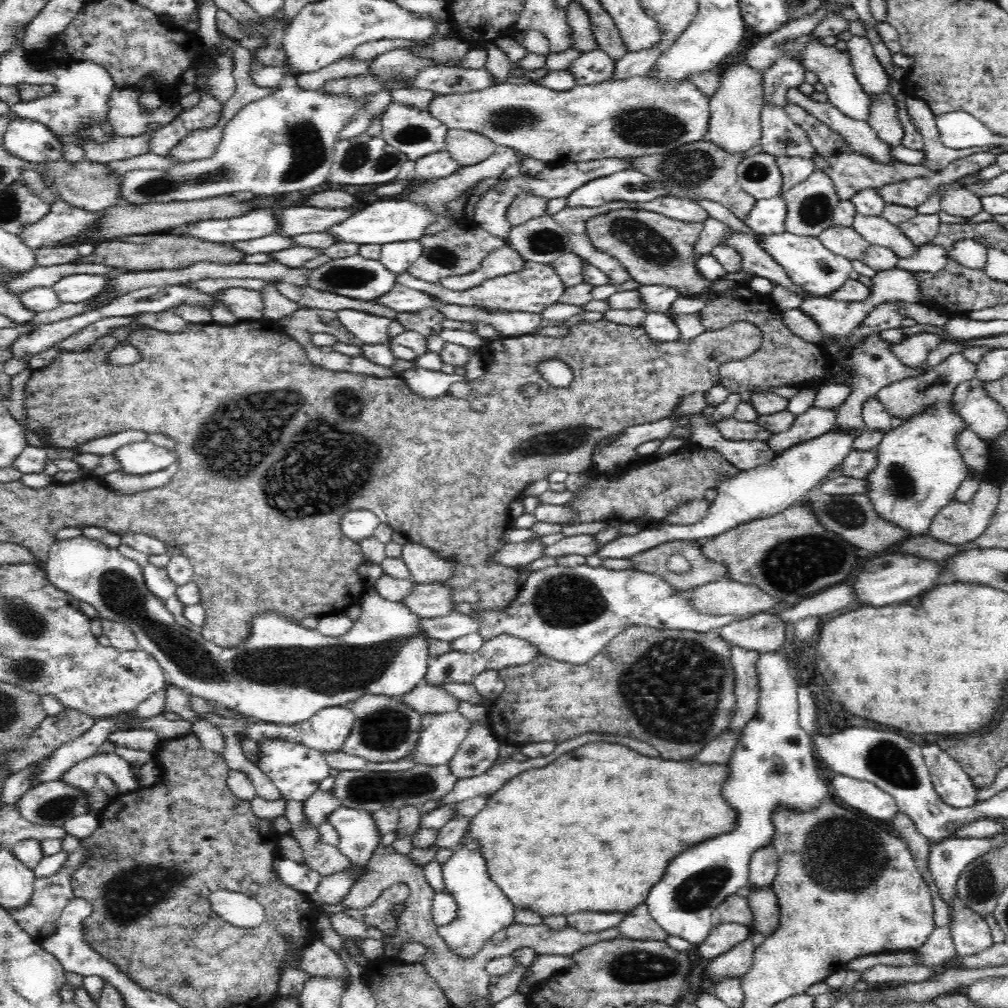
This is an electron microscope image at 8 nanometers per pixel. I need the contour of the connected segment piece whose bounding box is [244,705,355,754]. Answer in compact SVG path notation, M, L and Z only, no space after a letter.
M332 706L319 710L308 720L292 724L281 725L266 721L244 722L246 723L246 732L250 739L257 742L268 741L269 739L284 739L284 741L294 741L298 745L306 746L324 753L341 751L342 746L346 743L348 736L352 732L355 723L355 714L346 706Z

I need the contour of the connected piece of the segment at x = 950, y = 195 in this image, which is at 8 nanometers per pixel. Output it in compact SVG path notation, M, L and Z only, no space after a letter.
M942 185L937 195L940 199L941 210L948 214L970 218L982 212L980 197L964 186Z

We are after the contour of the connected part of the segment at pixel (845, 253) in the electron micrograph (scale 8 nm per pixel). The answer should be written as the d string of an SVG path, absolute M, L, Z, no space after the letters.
M834 226L817 236L822 244L836 254L848 260L861 259L871 245L854 227Z

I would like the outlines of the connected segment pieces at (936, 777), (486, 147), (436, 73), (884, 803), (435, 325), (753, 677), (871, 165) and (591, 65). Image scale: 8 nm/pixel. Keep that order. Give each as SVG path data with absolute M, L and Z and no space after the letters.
M937 744L924 746L921 750L930 772L931 783L940 799L954 808L974 806L979 790L962 766Z
M448 129L445 150L461 166L472 166L494 154L497 144L471 130Z
M424 67L412 78L409 86L431 90L435 94L464 94L496 85L494 75L486 69L460 67Z
M837 774L832 776L829 782L832 796L840 805L850 806L878 820L892 820L901 812L893 796L872 782Z
M424 308L416 312L401 312L396 315L405 331L414 331L424 337L432 334L440 335L443 327L441 323L446 319L445 314L439 308Z
M731 645L731 663L735 674L736 708L731 712L730 724L726 731L742 731L746 722L754 718L760 700L760 679L756 662L758 651L749 651Z
M850 151L848 154L842 154L833 158L831 165L825 170L825 173L832 179L838 197L842 200L851 200L852 196L865 188L879 189L893 182L933 175L936 172L928 170L925 166L922 166L922 163L913 165L896 161L886 165L874 161L866 153Z
M598 49L580 54L567 69L574 75L577 85L586 86L609 81L615 65L616 61L607 52Z

